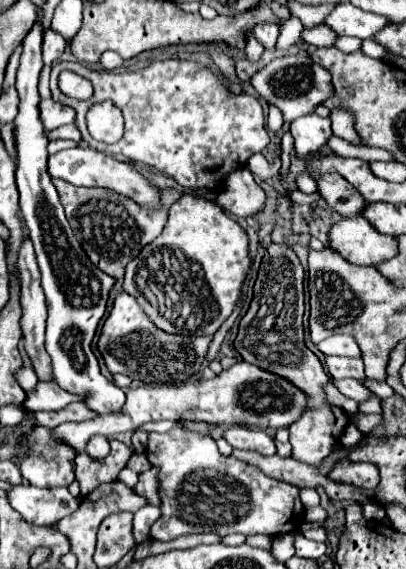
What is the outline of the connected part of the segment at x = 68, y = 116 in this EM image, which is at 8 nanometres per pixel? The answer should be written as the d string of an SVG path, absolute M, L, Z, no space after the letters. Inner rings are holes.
M40 100L40 120L44 130L54 130L64 124L74 124L74 110L54 100Z

